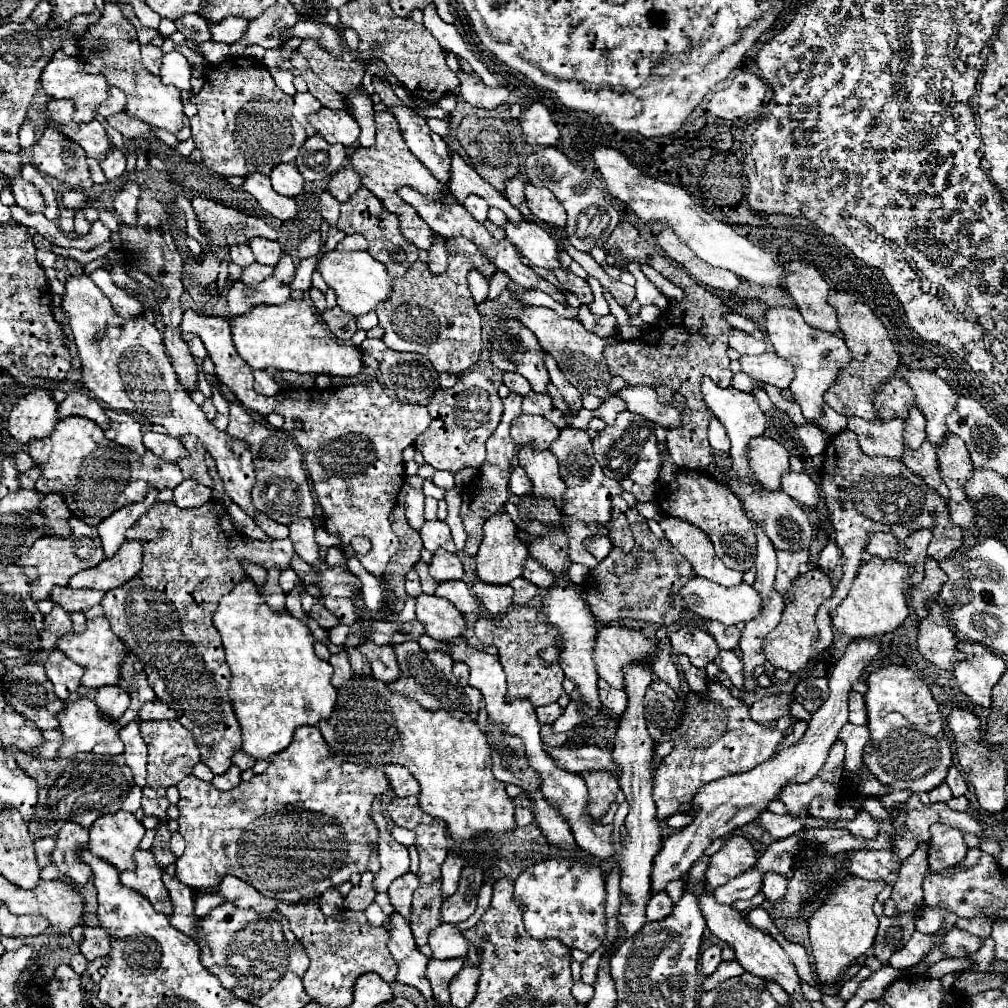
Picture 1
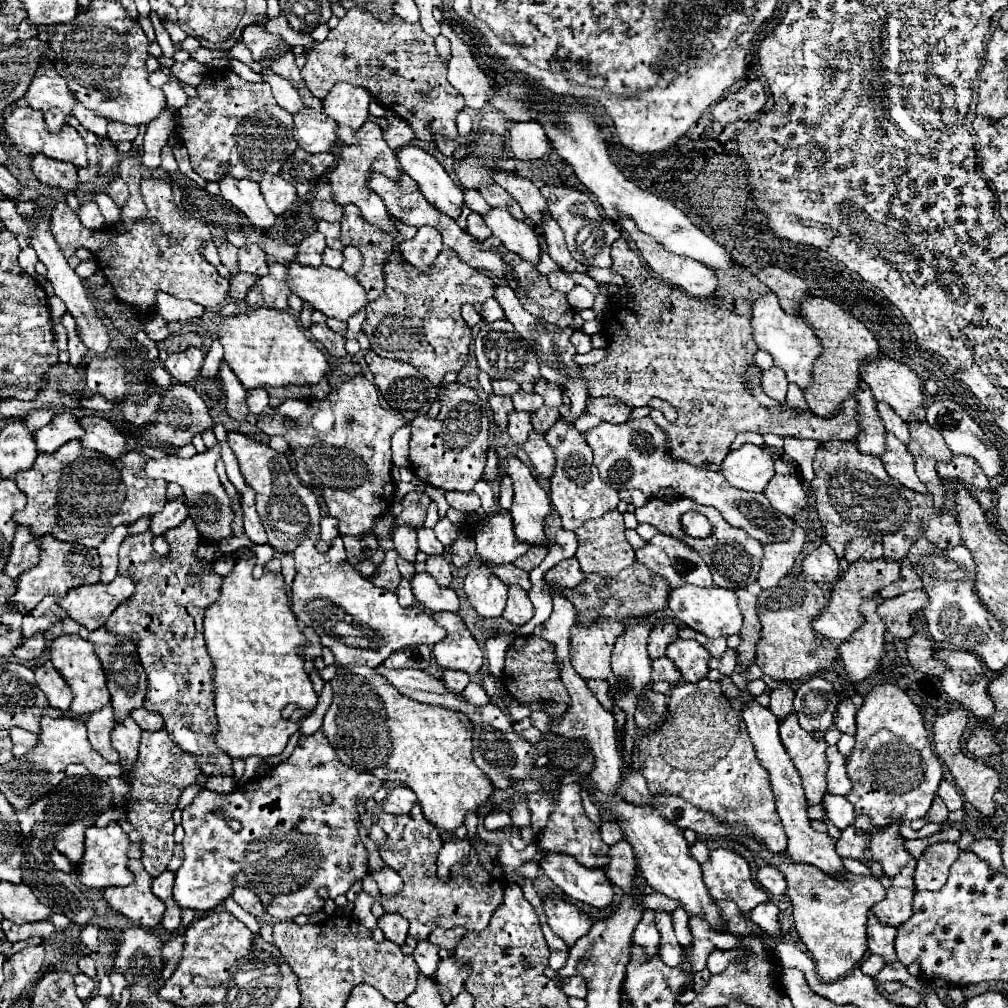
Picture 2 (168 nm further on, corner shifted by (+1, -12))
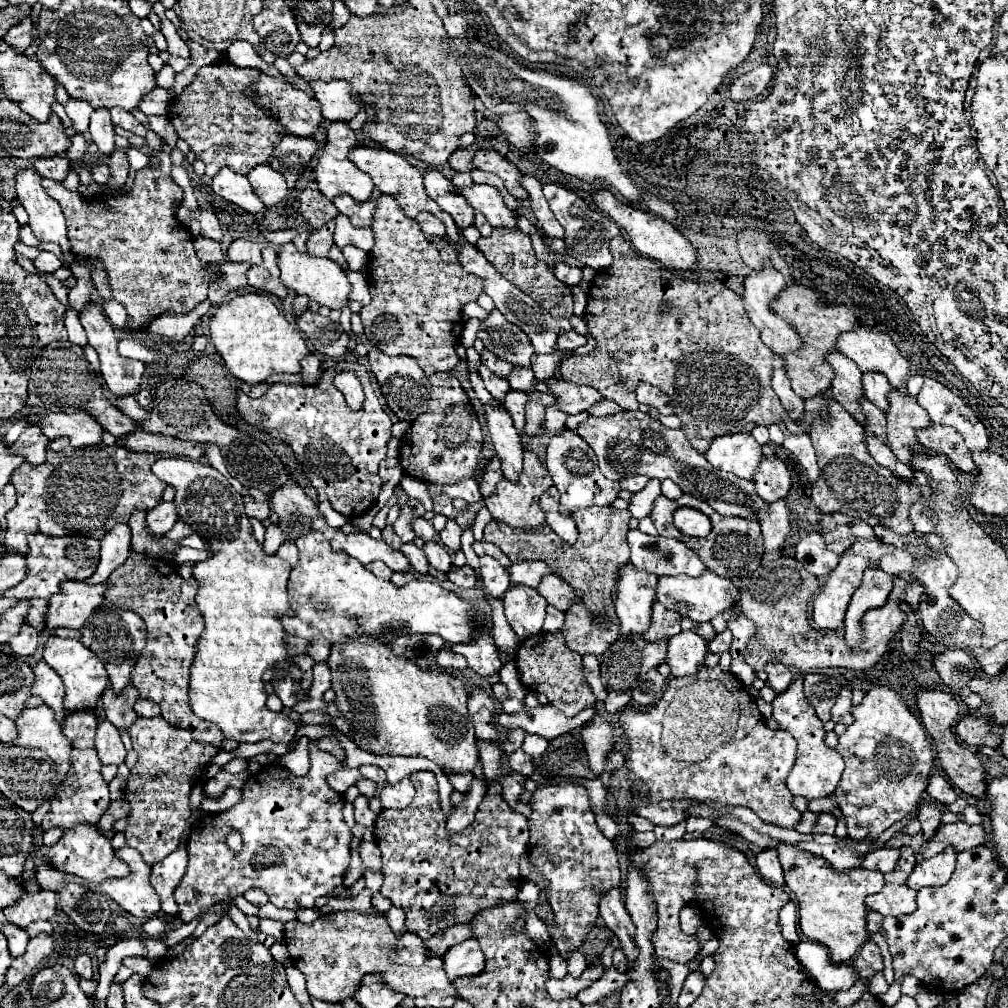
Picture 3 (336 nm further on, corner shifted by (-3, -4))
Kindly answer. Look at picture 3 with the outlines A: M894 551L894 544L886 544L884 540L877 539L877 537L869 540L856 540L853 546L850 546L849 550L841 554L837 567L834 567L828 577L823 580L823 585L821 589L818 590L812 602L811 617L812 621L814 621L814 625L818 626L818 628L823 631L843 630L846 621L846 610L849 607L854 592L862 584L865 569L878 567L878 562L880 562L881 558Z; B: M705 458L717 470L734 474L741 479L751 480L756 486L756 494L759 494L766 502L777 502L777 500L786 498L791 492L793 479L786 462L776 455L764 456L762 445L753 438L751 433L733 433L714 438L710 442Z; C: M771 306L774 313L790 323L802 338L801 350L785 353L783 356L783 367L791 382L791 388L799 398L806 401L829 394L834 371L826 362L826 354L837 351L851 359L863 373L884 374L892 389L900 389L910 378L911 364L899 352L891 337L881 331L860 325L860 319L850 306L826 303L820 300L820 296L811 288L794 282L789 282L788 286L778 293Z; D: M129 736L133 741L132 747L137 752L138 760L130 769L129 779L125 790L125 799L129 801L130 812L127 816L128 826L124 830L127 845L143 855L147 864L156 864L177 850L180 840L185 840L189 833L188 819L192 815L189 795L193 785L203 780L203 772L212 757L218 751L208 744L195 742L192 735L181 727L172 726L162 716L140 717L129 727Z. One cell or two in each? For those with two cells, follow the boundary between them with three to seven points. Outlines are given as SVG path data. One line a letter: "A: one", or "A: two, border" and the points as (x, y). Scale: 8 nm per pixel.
A: one
B: two, border (766, 457), (756, 467), (752, 480)
C: two, border (860, 326), (845, 331), (836, 340), (836, 348), (838, 350)
D: one

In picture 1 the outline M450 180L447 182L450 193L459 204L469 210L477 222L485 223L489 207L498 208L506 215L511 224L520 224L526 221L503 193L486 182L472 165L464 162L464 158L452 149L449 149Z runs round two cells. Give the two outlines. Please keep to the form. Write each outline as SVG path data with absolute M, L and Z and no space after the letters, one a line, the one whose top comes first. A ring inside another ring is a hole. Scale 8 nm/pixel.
M449 149L450 158L450 180L447 182L450 193L459 204L464 204L469 194L477 194L484 198L489 207L498 208L506 215L511 224L520 224L526 221L522 213L518 211L503 193L498 192L494 186L486 182L472 165L464 162L464 158L452 149Z
M469 194L463 205L477 222L486 222L489 205L484 198L478 197L477 194Z

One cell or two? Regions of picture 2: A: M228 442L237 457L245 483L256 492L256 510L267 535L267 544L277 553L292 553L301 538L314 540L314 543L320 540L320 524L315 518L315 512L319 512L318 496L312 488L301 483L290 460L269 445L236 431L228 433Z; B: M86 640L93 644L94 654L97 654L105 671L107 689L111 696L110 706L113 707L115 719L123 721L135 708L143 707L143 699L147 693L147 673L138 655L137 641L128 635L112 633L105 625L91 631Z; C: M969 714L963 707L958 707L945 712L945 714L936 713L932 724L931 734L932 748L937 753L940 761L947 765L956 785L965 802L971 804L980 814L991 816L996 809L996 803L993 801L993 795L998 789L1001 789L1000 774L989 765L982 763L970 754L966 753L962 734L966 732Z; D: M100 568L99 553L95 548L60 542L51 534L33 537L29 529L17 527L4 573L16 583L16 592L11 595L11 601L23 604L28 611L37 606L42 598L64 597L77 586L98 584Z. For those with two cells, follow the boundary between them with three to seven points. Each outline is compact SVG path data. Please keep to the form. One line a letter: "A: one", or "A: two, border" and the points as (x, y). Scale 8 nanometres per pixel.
A: one
B: one
C: one
D: two, border (38, 538), (38, 561), (26, 570), (17, 579), (16, 583)

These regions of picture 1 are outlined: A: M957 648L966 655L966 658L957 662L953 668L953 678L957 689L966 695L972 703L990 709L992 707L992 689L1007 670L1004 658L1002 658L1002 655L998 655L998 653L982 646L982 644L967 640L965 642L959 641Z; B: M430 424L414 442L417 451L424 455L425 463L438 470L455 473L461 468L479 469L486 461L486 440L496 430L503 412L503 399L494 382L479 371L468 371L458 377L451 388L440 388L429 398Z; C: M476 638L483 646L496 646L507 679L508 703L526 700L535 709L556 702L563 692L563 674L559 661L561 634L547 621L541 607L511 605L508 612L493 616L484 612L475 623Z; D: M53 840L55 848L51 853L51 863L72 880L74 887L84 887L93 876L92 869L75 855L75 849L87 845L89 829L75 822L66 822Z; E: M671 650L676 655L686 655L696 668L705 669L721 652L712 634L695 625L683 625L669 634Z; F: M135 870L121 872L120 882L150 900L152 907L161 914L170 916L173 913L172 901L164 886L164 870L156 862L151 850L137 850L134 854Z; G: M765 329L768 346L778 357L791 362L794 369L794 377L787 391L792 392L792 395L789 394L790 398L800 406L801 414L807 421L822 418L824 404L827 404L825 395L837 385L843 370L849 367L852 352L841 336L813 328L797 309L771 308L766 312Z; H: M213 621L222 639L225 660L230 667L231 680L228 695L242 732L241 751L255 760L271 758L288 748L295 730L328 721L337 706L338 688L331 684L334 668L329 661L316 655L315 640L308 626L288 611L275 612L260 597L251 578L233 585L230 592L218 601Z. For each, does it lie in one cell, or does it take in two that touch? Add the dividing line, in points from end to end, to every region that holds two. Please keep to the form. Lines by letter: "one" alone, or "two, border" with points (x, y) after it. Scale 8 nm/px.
A: one
B: one
C: one
D: one
E: one
F: one
G: one
H: one

